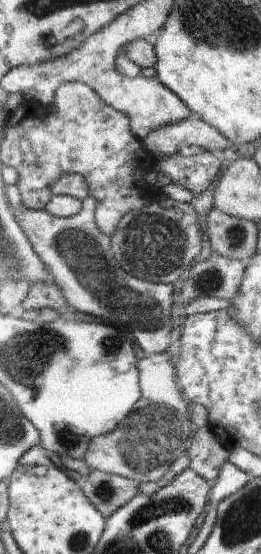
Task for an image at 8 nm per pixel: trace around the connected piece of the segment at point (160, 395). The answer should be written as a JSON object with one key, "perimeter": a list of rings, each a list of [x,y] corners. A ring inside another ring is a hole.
{"perimeter":[[[147,356],[136,362],[136,368],[139,370],[141,386],[139,402],[133,406],[131,414],[123,418],[123,422],[119,422],[117,430],[91,440],[85,452],[84,462],[90,470],[101,470],[133,479],[137,484],[159,482],[171,464],[187,453],[196,436],[197,427],[190,416],[189,404],[177,387],[176,371],[168,358],[157,360]],[[153,454],[157,460],[153,458]]]}

